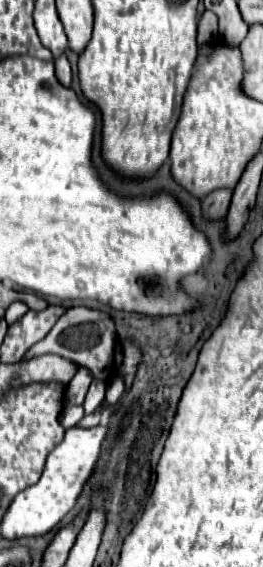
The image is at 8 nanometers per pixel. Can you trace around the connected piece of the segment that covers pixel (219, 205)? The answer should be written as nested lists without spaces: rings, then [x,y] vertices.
[[[219,189],[219,191],[213,191],[211,195],[207,195],[203,201],[201,201],[201,211],[203,211],[203,217],[211,219],[211,221],[217,221],[217,219],[223,219],[227,215],[227,209],[229,209],[229,203],[231,203],[231,193],[233,191],[225,191],[225,189]]]

